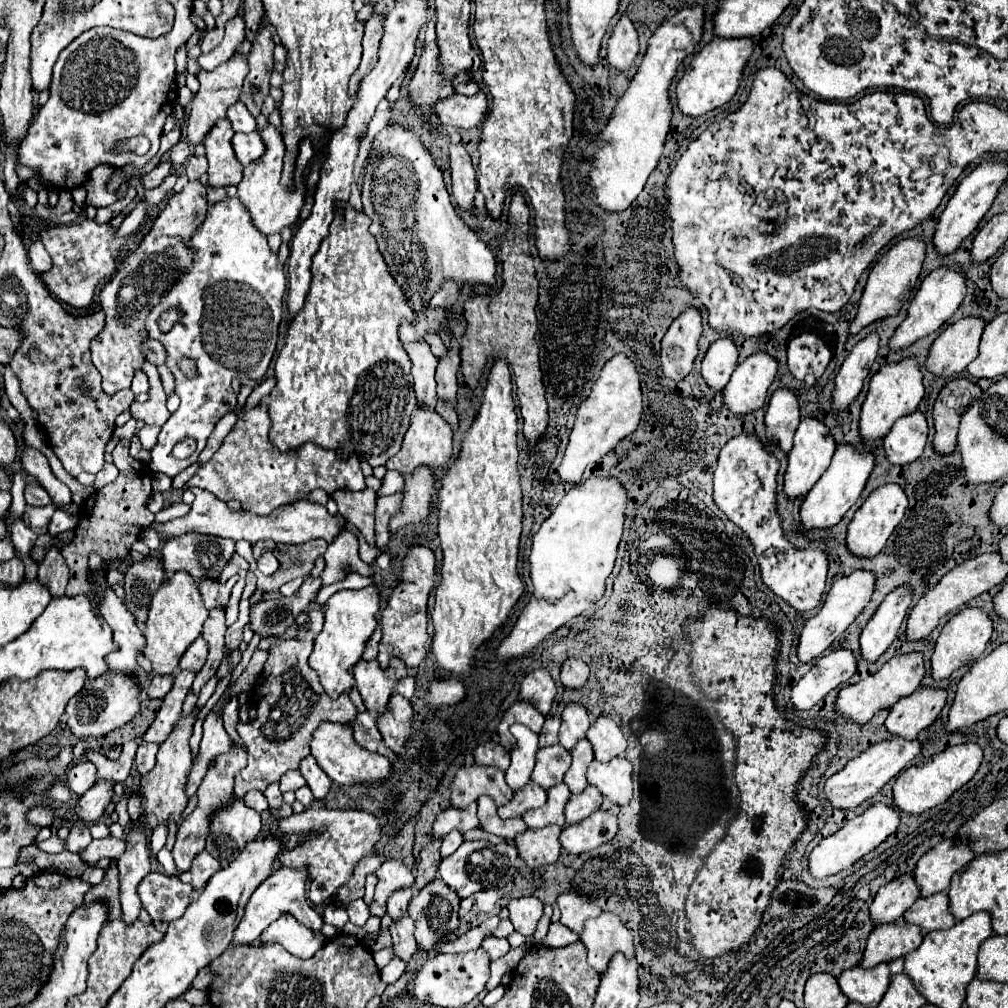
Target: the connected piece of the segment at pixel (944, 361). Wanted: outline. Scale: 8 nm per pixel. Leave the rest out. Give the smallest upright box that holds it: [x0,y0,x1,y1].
[926,316,986,376]

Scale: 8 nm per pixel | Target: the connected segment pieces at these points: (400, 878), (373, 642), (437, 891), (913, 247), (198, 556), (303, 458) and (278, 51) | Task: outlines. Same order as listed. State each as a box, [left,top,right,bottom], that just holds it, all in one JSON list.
[[374,860,414,908],[362,626,382,662],[408,880,458,952],[850,236,926,334],[162,534,234,584],[188,404,366,516],[274,44,288,72]]

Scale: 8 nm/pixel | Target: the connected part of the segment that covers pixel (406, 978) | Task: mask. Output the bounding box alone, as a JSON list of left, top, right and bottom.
[382,972,414,998]

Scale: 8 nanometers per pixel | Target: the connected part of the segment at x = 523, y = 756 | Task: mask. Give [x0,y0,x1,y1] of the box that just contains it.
[506,724,538,792]

